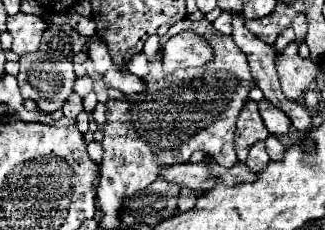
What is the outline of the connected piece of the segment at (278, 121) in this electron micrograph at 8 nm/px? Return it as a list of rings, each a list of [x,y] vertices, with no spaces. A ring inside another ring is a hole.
[[[262,98],[262,100],[258,102],[258,110],[260,110],[260,116],[262,116],[266,128],[270,130],[270,134],[280,136],[280,134],[286,134],[286,132],[290,130],[290,120],[288,120],[288,116],[286,116],[280,108],[276,108],[270,100]]]

